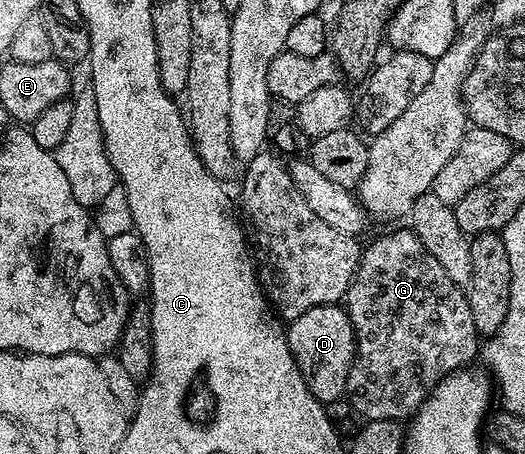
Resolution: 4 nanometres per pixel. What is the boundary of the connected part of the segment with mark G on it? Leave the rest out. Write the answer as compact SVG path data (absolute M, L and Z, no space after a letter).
M409 228L382 234L363 249L358 270L346 290L344 309L352 320L356 351L344 398L366 422L409 419L426 403L442 378L469 367L478 350L480 354L480 335L472 320L466 290L448 280L448 272L440 268L440 260L420 244Z

